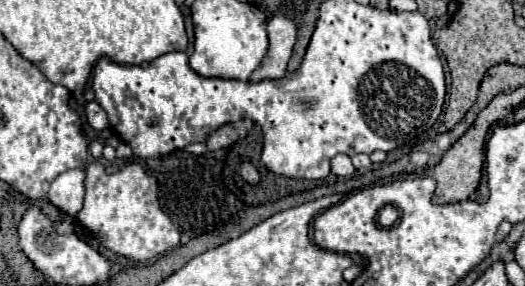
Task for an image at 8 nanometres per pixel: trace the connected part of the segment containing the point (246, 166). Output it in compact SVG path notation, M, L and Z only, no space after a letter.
M242 163L238 171L240 171L240 175L242 175L248 183L252 183L252 185L260 181L260 173L258 173L258 169L256 169L252 163Z

